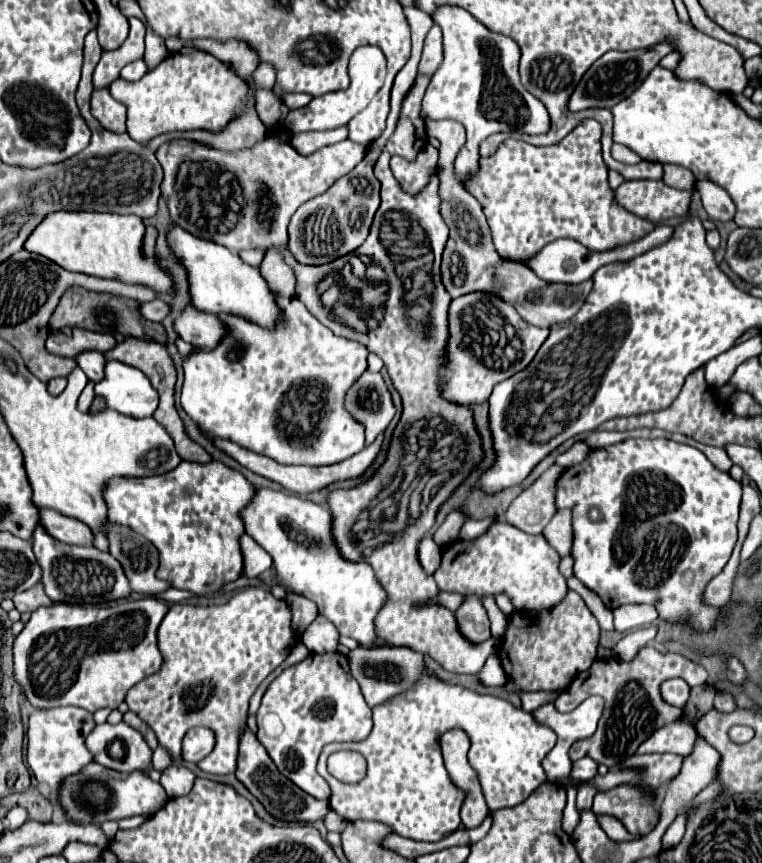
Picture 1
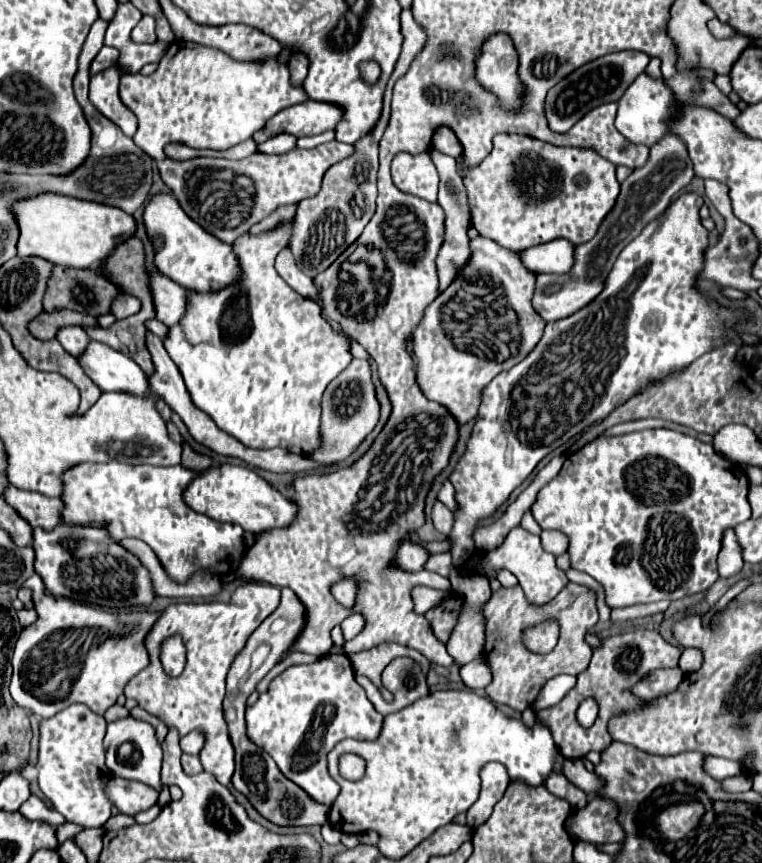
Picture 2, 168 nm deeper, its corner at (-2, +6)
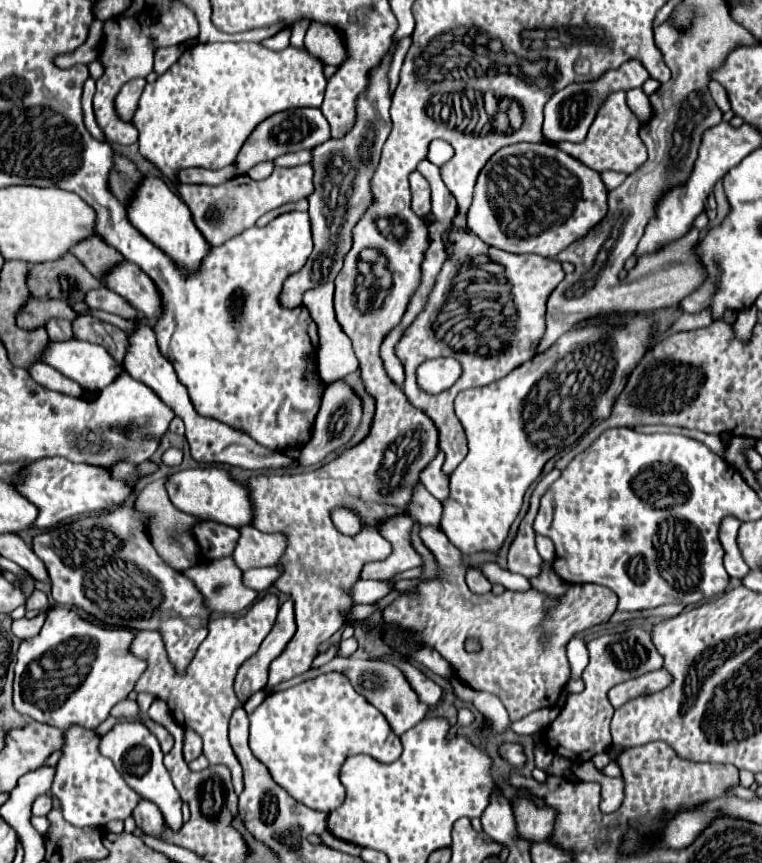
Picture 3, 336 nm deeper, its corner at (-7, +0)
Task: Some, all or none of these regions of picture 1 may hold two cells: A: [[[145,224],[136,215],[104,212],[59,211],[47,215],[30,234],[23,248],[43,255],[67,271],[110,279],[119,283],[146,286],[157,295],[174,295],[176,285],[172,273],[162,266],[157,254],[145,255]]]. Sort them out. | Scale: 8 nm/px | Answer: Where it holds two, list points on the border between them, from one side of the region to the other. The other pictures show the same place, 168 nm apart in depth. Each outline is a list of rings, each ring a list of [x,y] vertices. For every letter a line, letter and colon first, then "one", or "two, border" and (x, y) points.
A: one

